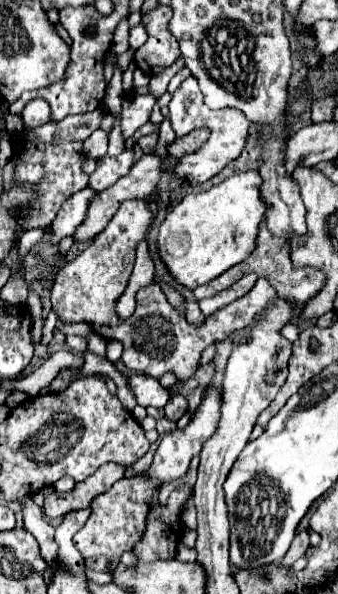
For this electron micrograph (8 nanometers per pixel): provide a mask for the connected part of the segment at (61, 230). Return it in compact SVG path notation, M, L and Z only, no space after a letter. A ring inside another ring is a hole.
M84 188L76 194L72 194L62 208L58 210L52 226L50 226L50 242L58 244L64 236L72 236L78 222L82 222L82 218L86 218L86 202L90 202L90 198L94 198L94 190Z

